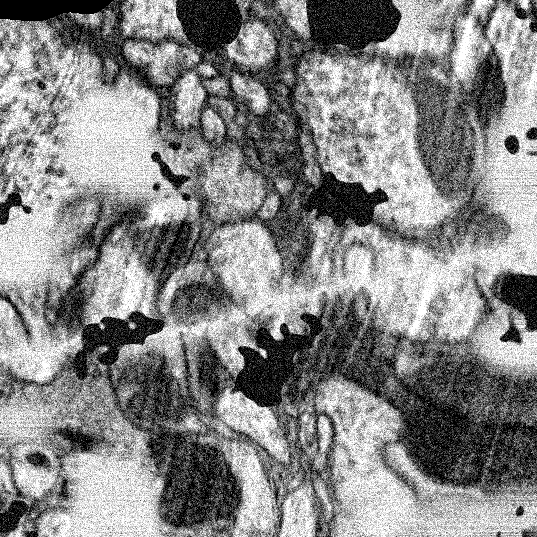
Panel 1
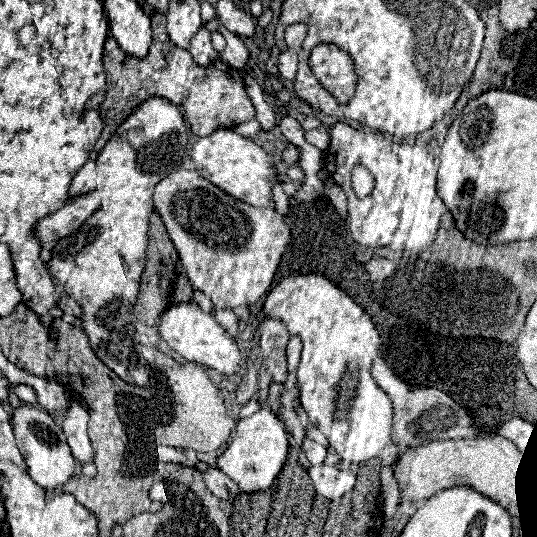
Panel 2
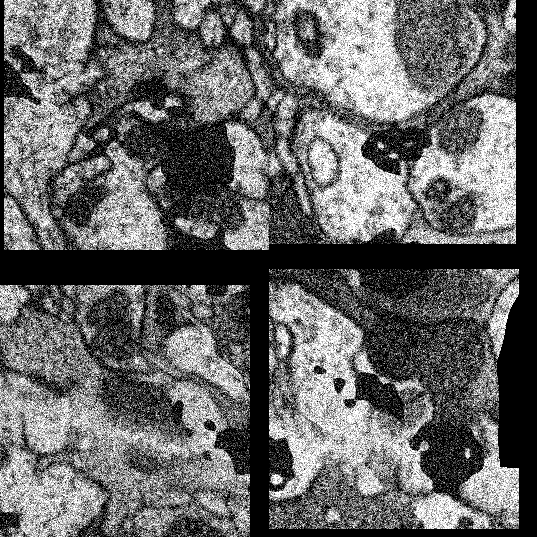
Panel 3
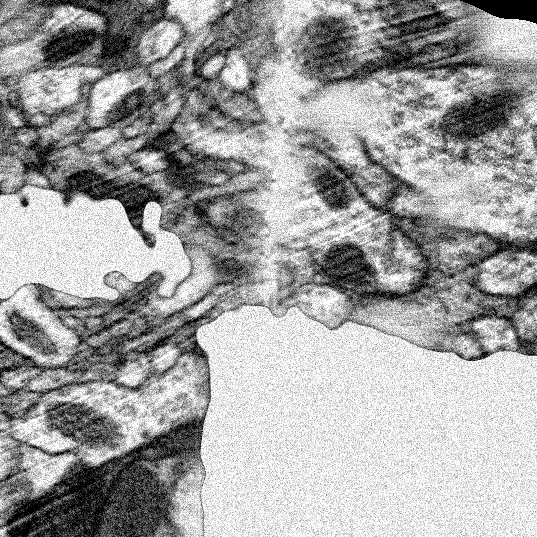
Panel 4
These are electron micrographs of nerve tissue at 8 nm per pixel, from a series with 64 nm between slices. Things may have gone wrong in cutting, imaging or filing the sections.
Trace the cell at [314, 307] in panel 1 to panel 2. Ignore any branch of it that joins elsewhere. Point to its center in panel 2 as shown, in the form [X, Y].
[283, 202]

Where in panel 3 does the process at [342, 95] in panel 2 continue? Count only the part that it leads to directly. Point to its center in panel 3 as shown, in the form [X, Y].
[307, 32]

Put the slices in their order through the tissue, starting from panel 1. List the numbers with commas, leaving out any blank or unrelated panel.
1, 3, 2, 4

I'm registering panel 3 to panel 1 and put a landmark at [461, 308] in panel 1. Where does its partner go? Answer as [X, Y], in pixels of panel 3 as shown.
[396, 212]

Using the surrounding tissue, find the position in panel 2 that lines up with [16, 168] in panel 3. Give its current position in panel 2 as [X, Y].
[11, 215]

